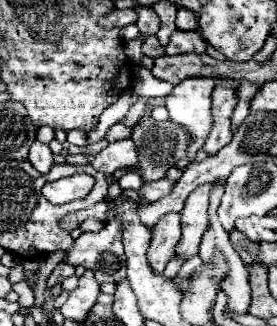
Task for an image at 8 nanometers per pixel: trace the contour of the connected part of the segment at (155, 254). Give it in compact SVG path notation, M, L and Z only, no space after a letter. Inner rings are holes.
M171 212L163 216L151 228L151 246L147 252L147 260L155 272L163 272L165 264L175 256L175 248L181 240L181 214Z

